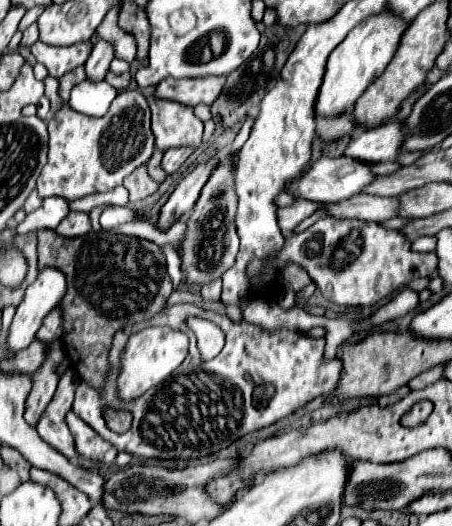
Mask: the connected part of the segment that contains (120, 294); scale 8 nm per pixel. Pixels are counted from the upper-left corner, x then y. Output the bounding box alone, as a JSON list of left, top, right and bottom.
[39,229,173,389]

